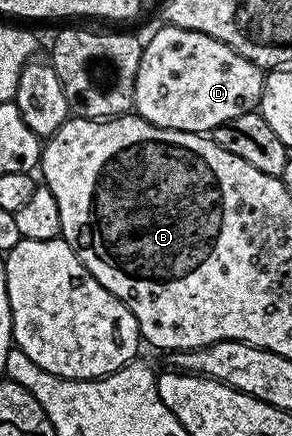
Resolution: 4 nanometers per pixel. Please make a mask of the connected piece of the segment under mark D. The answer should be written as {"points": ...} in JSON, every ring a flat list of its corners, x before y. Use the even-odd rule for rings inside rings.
{"points":[[163,24,151,39,146,39,143,47,141,64,137,68,133,110,157,128,207,134,237,116,252,113,259,105,264,77,264,71,257,64,245,60,245,56,229,48,229,44,213,36,205,36,205,32]]}

